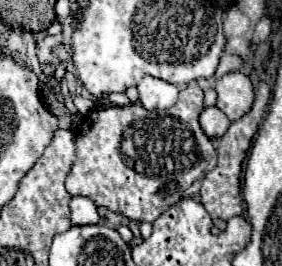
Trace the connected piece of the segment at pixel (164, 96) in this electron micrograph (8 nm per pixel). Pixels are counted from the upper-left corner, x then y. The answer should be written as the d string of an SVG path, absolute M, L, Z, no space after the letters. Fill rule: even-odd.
M146 75L138 83L138 91L140 91L140 103L148 111L152 111L152 109L168 109L170 105L174 105L180 89L168 81Z

